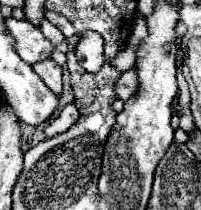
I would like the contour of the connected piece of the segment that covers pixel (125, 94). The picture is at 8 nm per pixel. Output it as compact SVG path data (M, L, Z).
M132 68L132 70L126 70L126 72L122 72L122 76L120 76L120 80L118 80L116 94L118 94L120 100L126 102L126 100L130 100L130 98L136 94L138 86L140 86L140 82L138 82L136 70L134 70L134 68Z

